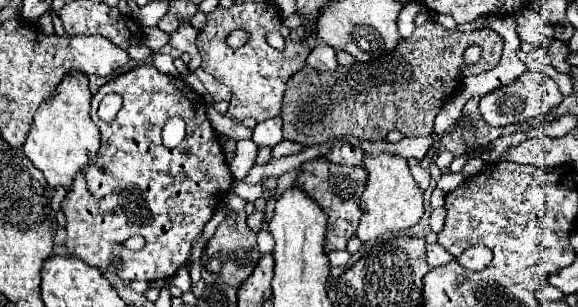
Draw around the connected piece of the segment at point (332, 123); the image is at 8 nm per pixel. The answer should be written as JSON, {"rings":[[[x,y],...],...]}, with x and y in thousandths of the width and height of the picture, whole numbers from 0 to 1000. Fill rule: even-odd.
{"rings":[[[737,68],[734,81],[720,88],[716,114],[709,127],[699,127],[689,160],[647,205],[616,205],[612,218],[585,218],[578,238],[554,238],[554,231],[536,231],[536,218],[526,218],[512,244],[502,251],[495,309],[491,309],[491,342],[484,362],[484,381],[491,394],[491,453],[516,459],[522,472],[547,472],[561,466],[571,446],[581,440],[616,440],[630,459],[661,459],[678,420],[689,420],[699,446],[730,446],[744,440],[751,414],[751,381],[765,355],[775,316],[792,303],[796,264],[806,244],[830,244],[837,231],[848,231],[862,212],[865,179],[869,179],[872,134],[855,94],[830,94],[820,107],[796,107],[796,101],[779,101],[765,88],[761,75]],[[810,147],[834,147],[834,192],[806,218],[806,231],[796,244],[792,218],[799,212],[799,173]]]}

